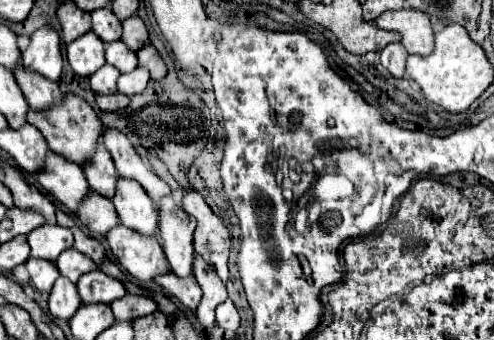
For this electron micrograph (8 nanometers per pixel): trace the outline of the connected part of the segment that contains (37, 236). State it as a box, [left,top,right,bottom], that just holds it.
[28,223,72,261]

